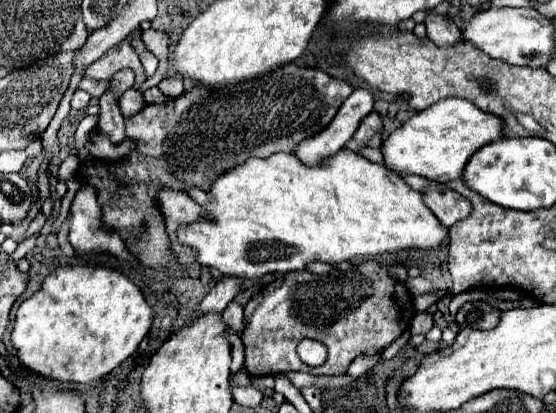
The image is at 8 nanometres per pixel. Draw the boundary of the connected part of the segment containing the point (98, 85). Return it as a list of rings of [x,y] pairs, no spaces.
[[[83,77],[77,89],[86,89],[86,92],[91,94],[92,97],[100,98],[109,88],[109,86],[109,81]]]

